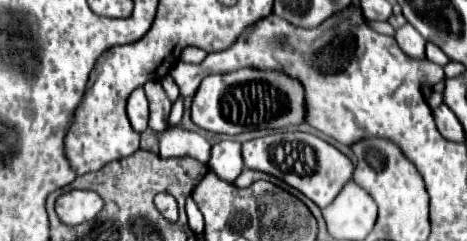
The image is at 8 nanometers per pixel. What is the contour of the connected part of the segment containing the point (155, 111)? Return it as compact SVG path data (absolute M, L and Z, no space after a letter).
M146 82L144 90L150 100L150 128L162 132L166 128L168 114L172 110L172 100L168 100L162 84L158 82Z

